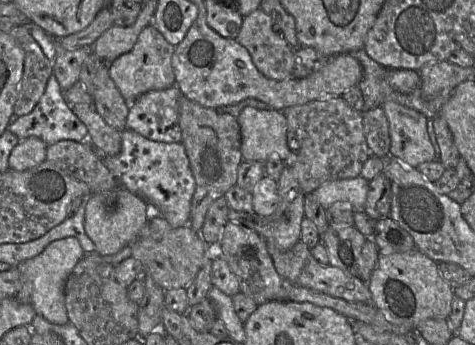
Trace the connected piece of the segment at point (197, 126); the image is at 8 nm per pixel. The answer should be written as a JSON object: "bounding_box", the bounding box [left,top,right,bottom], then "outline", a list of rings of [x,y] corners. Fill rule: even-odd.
{"bounding_box":[180,95,244,235],"outline":[[[184,95],[180,99],[180,129],[182,144],[196,183],[188,225],[200,235],[212,203],[236,186],[238,167],[244,160],[241,153],[241,129],[235,116],[203,107]]]}

